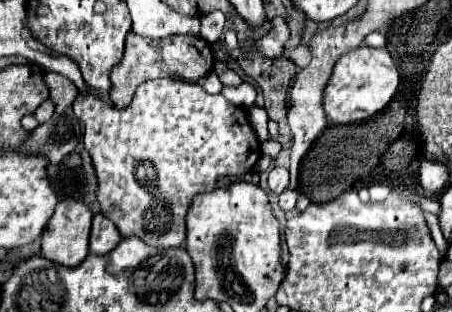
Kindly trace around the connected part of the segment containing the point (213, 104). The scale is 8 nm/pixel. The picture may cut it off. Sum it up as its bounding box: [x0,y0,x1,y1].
[73,78,261,248]

